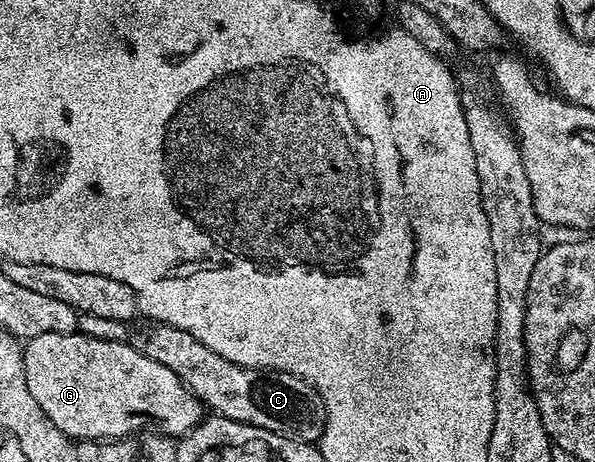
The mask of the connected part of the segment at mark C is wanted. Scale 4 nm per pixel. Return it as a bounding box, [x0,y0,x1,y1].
[129,322,327,444]

